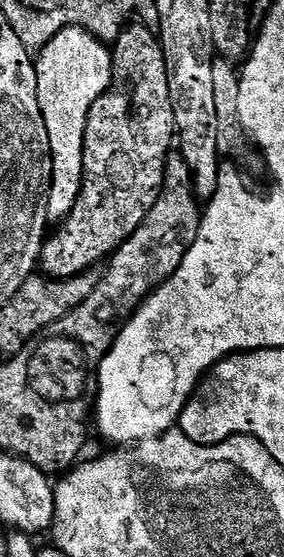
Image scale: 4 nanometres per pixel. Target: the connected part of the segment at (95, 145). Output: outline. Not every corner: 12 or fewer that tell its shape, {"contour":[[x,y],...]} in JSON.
{"contour":[[133,20],[88,112],[80,194],[43,276],[138,231],[173,152],[164,49]]}

